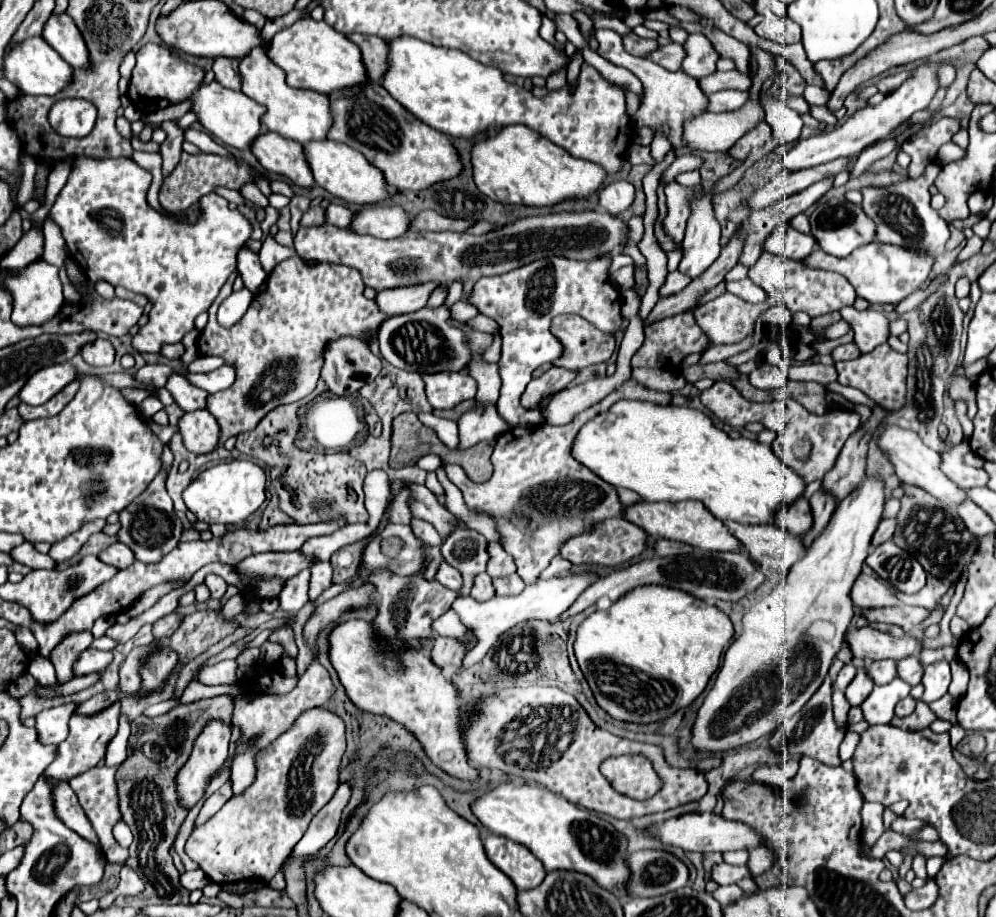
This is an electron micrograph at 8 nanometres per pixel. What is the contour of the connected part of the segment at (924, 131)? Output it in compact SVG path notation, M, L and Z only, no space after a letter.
M942 117L931 126L923 126L913 138L905 140L901 150L911 156L911 164L907 168L909 178L919 178L925 172L925 166L937 160L939 148L947 144L959 128L957 118Z

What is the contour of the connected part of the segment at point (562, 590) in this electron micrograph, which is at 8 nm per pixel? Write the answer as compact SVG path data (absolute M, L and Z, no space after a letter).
M579 572L579 574L569 574L569 576L553 576L549 580L539 580L531 586L527 586L521 594L517 596L493 596L491 600L487 602L477 602L473 600L471 596L469 598L463 598L463 596L457 596L457 600L453 602L453 610L459 614L461 622L471 628L479 642L477 646L465 656L463 660L463 666L461 668L469 668L473 664L477 664L485 654L487 650L497 642L497 638L507 632L509 628L517 626L519 622L527 622L527 620L555 620L559 618L565 610L571 608L571 604L575 602L575 598L579 598L579 594L591 586L591 582L597 578L595 572Z

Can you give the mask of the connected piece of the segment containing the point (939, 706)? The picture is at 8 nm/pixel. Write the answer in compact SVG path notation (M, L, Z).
M949 692L945 696L941 696L939 700L931 702L929 708L937 714L937 718L943 718L943 720L957 724L957 720L955 720L955 698Z

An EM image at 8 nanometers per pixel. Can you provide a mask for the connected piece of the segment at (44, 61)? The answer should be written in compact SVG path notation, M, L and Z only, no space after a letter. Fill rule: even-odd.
M41 36L29 38L27 42L15 46L9 52L3 66L5 78L13 82L23 94L29 96L55 96L73 82L73 68L67 66L67 62L59 54L55 54L55 50L51 50L51 46L47 46L47 42L43 42Z

